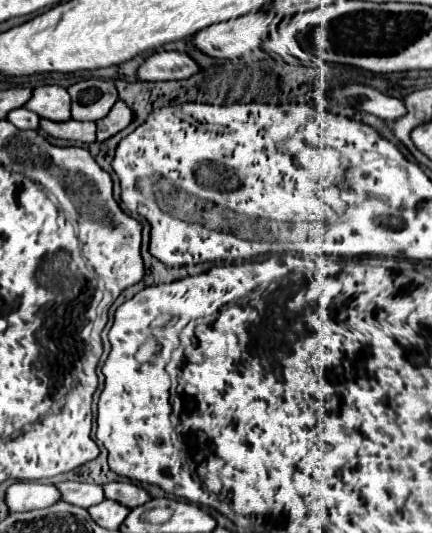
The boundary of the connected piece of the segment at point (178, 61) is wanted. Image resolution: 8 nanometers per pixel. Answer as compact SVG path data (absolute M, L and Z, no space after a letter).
M160 51L150 55L138 69L138 79L142 81L170 81L188 79L200 71L198 63L180 51Z

